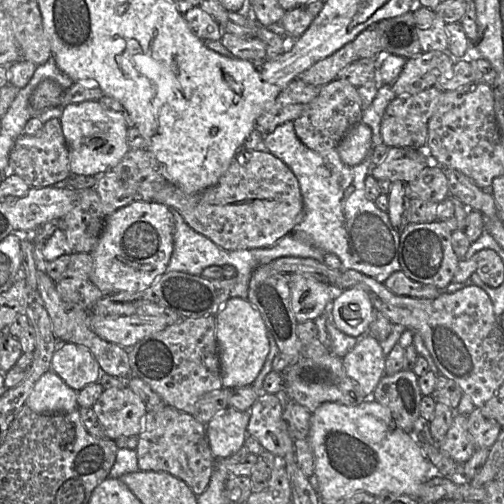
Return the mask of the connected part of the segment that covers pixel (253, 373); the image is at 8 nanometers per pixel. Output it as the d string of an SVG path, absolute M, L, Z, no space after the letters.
M229 298L215 318L223 388L251 386L270 350L267 327L260 313L247 299Z

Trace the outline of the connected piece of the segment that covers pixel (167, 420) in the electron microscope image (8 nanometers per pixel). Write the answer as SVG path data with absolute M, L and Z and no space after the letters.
M169 405L146 413L136 452L141 471L168 472L183 480L196 496L202 494L209 485L216 459L207 440L206 425L191 414Z

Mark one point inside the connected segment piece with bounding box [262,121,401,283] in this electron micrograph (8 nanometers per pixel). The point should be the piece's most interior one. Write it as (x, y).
(338, 218)

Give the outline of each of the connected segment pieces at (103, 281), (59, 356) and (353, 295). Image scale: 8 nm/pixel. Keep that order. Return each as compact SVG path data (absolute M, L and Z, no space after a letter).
M136 201L107 216L101 236L91 252L94 267L91 281L103 296L120 292L136 293L145 291L161 275L167 272L173 252L174 218L171 209L157 202Z
M69 342L59 344L55 350L51 370L77 392L97 383L104 374L87 348Z
M347 288L334 294L332 319L338 330L348 336L361 338L368 333L373 321L373 304L361 288Z

